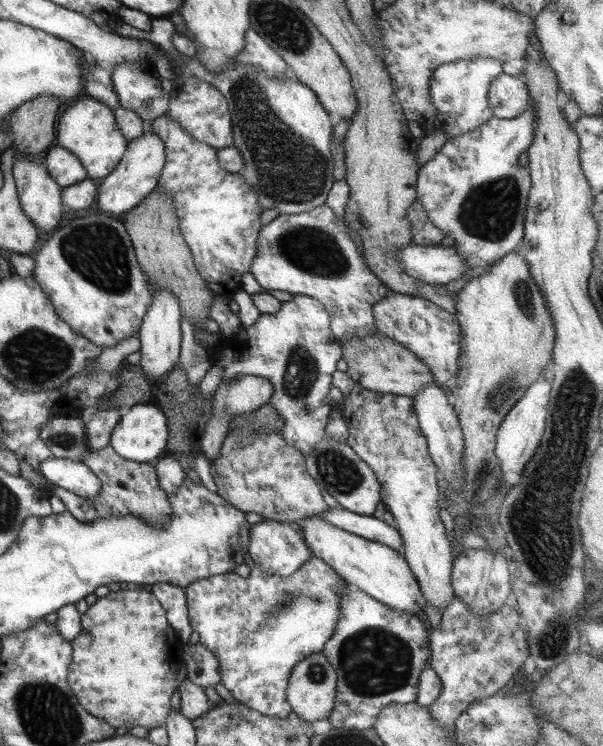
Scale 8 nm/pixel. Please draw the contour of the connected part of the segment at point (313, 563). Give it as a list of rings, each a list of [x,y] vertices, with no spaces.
[[[316,557],[308,560],[302,567],[298,568],[298,571],[295,571],[294,574],[287,578],[274,577],[273,575],[267,574],[257,565],[251,569],[252,571],[248,578],[238,576],[238,574],[235,574],[234,572],[223,573],[218,576],[194,582],[186,587],[184,590],[187,597],[190,625],[192,626],[193,631],[196,631],[200,635],[199,643],[203,644],[210,652],[212,652],[212,654],[214,654],[216,659],[218,659],[220,665],[220,682],[232,693],[234,699],[240,704],[246,705],[248,708],[258,711],[264,716],[284,719],[293,711],[286,699],[289,676],[292,669],[300,662],[300,660],[310,656],[310,654],[323,652],[325,644],[332,638],[332,634],[334,633],[341,613],[341,595],[338,595],[337,592],[345,590],[345,587],[343,586],[344,580],[342,580],[338,574],[334,573],[334,570],[332,570],[326,562],[323,562],[322,559]]]

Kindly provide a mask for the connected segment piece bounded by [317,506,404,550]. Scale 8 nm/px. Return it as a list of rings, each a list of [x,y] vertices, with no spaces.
[[[336,506],[317,514],[317,516],[324,518],[326,522],[330,522],[332,526],[342,528],[342,530],[352,534],[358,534],[358,536],[366,540],[379,542],[394,550],[400,550],[400,546],[404,546],[400,532],[374,515],[356,514]]]

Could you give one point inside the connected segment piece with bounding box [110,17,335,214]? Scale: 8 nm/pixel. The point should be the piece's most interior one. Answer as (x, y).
(280, 128)

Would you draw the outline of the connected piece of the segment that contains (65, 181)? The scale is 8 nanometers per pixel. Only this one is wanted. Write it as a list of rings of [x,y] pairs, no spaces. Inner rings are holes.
[[[56,145],[43,154],[46,171],[61,187],[72,186],[88,178],[84,165],[74,154]],[[46,157],[46,160],[45,160]]]

